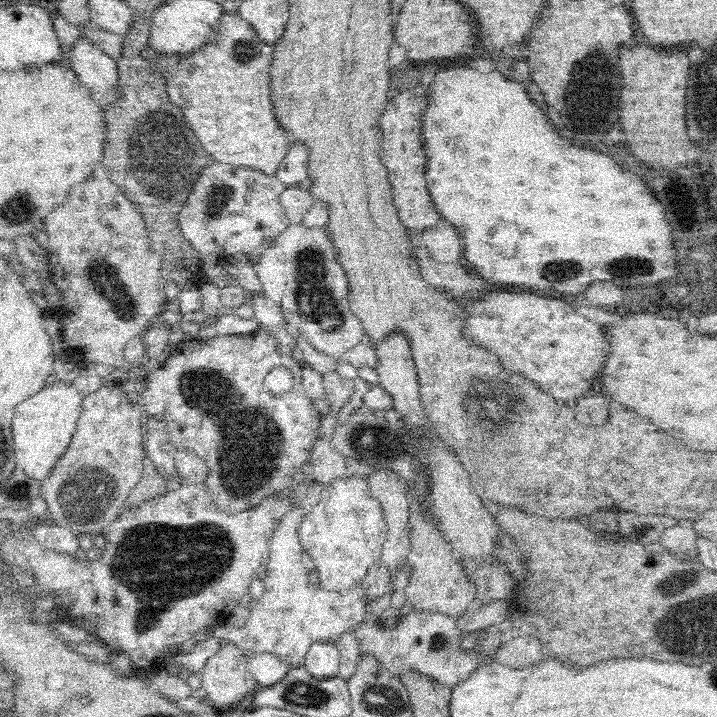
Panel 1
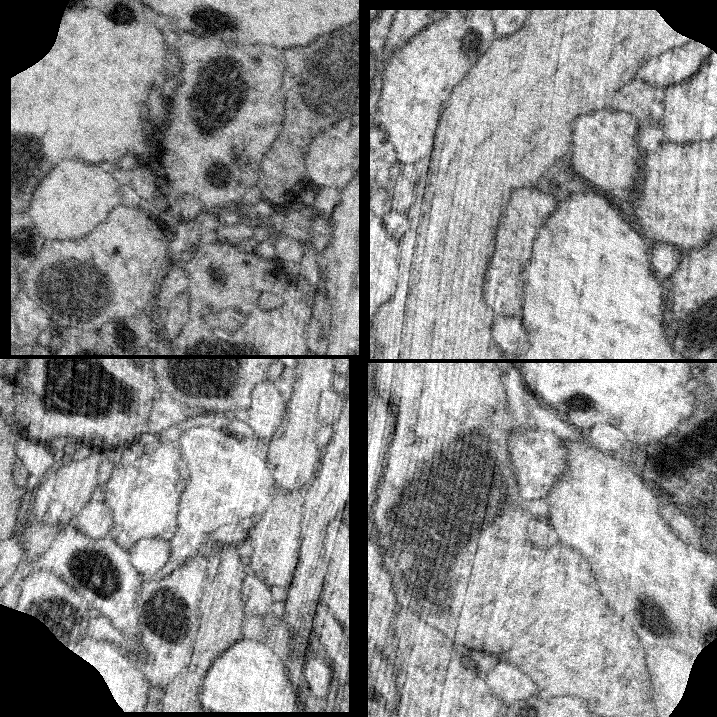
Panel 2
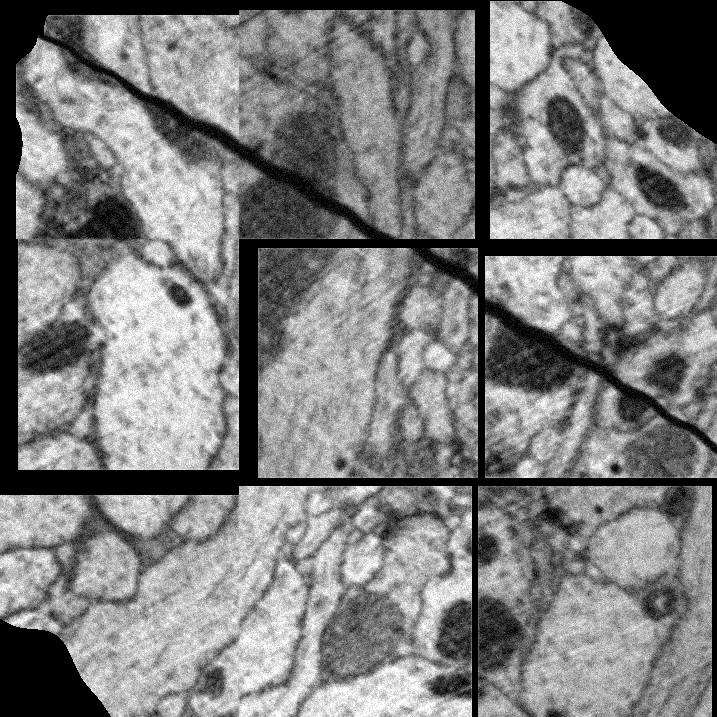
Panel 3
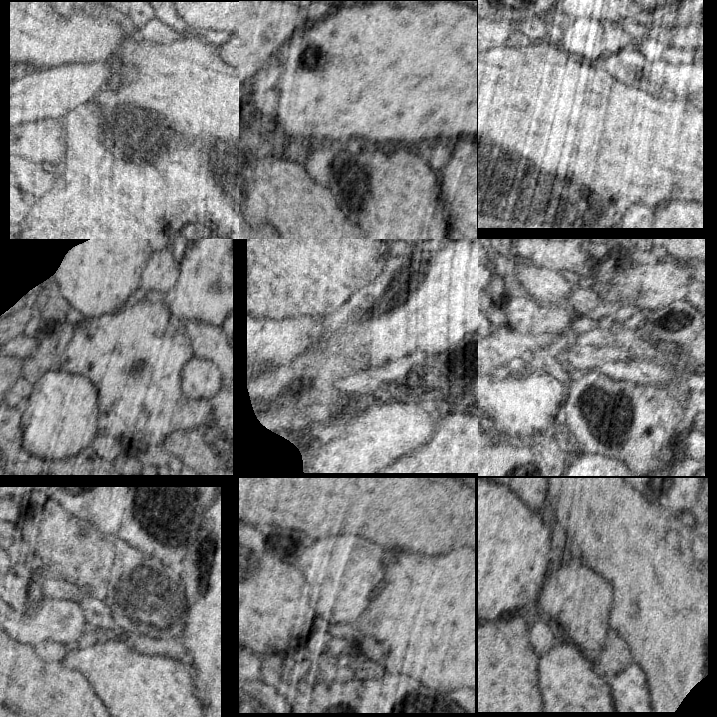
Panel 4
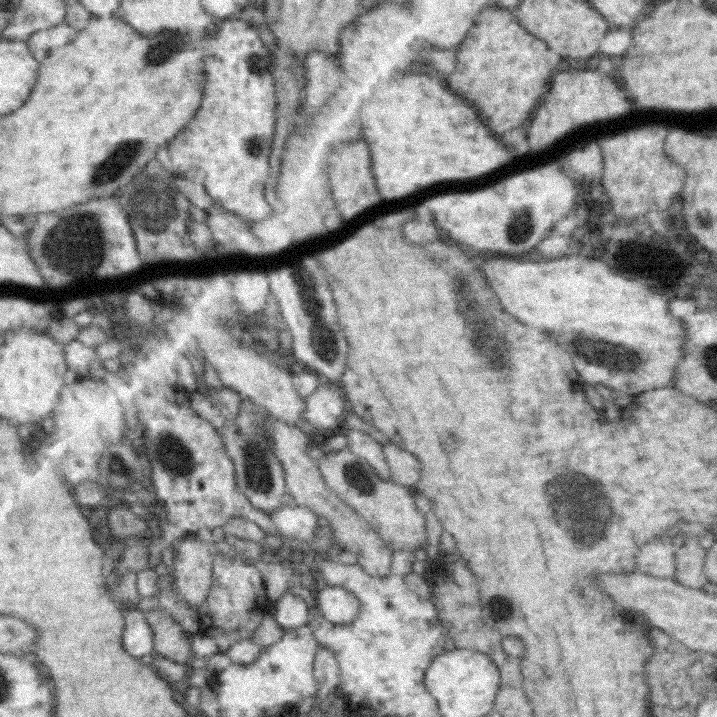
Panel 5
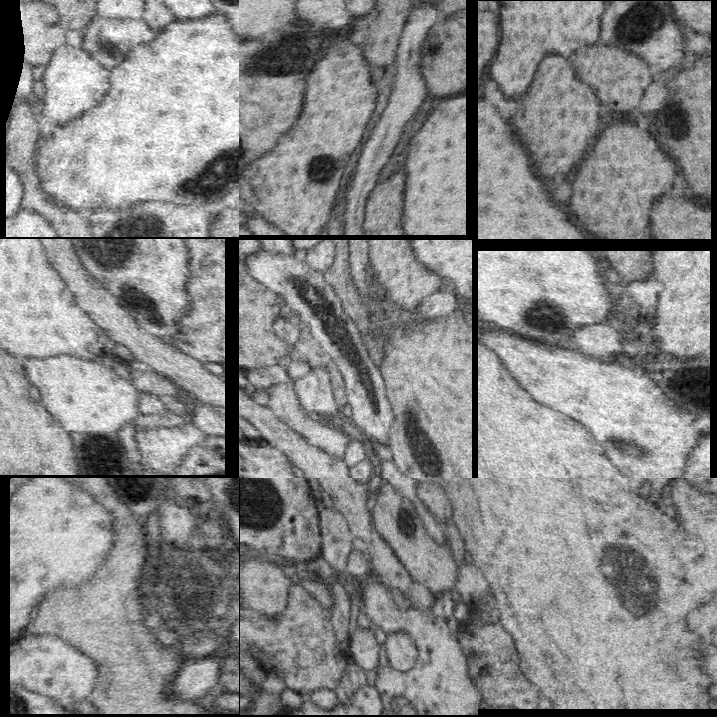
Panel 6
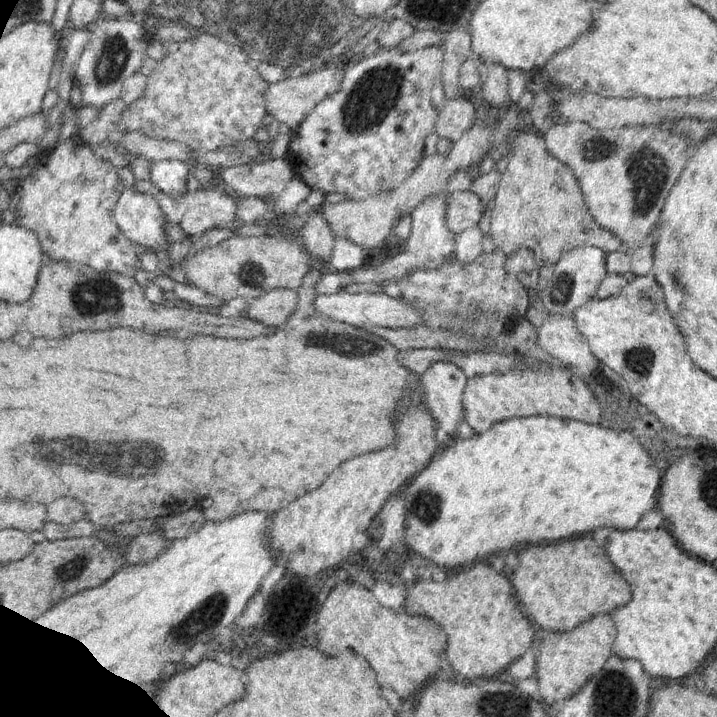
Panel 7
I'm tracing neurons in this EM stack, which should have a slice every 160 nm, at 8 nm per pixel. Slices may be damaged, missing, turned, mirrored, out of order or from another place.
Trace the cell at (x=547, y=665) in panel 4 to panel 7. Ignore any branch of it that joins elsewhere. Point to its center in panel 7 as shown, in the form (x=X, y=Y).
(x=679, y=611)

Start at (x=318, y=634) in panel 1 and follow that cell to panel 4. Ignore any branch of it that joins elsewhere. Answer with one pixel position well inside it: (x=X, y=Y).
(x=505, y=344)

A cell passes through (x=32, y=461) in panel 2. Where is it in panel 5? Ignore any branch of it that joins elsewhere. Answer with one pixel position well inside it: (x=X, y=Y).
(x=139, y=637)

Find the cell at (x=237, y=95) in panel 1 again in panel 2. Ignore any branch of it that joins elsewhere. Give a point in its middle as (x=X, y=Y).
(x=423, y=73)

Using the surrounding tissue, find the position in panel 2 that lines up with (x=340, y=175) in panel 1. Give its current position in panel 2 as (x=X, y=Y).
(x=463, y=204)

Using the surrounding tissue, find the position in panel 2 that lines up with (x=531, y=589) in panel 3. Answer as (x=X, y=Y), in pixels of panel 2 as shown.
(x=171, y=136)

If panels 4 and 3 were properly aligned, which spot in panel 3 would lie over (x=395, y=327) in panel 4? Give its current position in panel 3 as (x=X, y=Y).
(x=154, y=148)

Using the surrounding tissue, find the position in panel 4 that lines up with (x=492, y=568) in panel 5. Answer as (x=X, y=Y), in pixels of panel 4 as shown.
(x=129, y=31)

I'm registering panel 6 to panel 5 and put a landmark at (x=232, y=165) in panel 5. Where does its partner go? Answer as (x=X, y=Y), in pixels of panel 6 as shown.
(x=300, y=190)

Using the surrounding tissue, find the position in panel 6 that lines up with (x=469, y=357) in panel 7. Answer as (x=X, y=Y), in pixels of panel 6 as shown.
(x=373, y=326)

